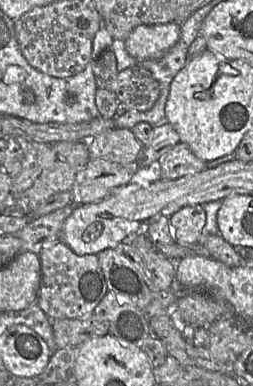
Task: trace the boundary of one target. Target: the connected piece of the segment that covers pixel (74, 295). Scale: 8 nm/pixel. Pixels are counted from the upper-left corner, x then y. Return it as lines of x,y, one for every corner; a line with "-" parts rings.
58,241
38,255
41,282
37,304
51,319
87,317
108,291
97,254
77,255
64,242

